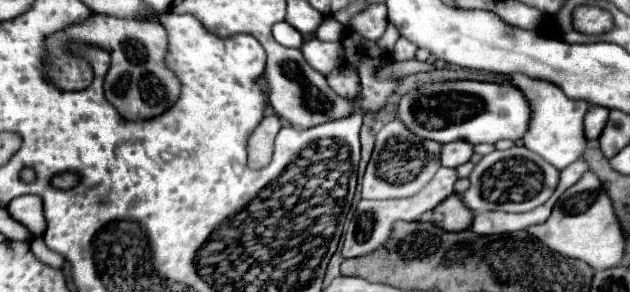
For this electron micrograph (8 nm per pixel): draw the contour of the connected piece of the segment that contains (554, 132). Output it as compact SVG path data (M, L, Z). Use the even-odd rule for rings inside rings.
M511 75L513 85L525 95L531 107L531 119L529 119L529 129L521 137L523 145L541 155L545 161L549 161L553 167L563 169L569 163L577 161L587 145L587 139L583 135L583 115L587 111L587 105L583 101L573 101L559 91L553 83L543 83L539 79L527 79L527 75Z

